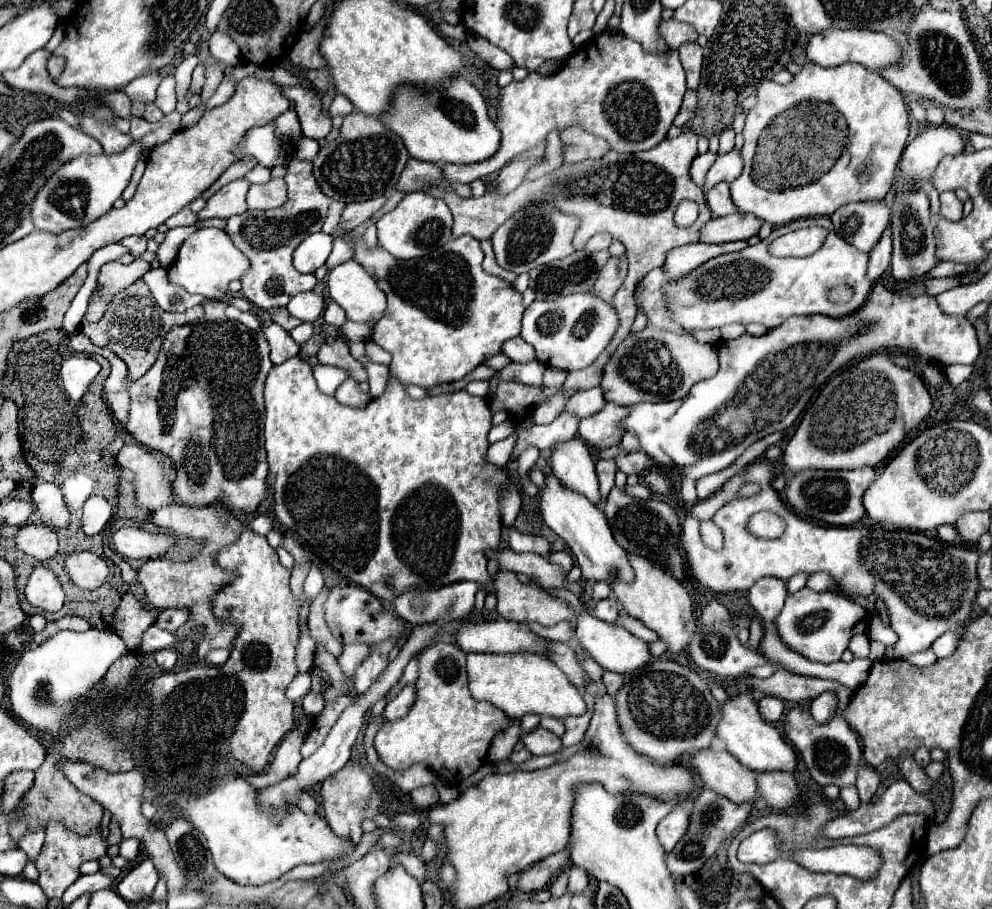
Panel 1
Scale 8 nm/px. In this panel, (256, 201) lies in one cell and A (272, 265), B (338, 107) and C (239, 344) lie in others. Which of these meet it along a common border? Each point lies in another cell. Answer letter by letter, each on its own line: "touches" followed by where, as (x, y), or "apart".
A: touches (276, 206)
B: apart
C: apart

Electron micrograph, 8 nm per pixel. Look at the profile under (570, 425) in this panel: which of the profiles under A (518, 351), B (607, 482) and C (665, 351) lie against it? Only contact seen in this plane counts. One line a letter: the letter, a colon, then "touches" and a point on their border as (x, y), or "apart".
A: apart
B: apart
C: apart

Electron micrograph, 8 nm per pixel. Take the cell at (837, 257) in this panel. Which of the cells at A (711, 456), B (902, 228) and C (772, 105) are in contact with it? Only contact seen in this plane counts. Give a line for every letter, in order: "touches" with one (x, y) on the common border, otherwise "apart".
A: touches (825, 315)
B: apart
C: touches (800, 217)

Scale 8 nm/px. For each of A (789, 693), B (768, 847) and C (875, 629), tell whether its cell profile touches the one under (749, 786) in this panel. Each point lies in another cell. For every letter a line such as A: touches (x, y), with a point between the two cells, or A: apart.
A: apart
B: apart
C: apart

